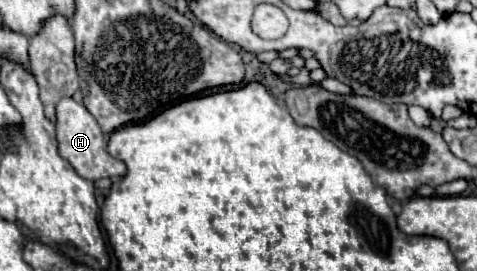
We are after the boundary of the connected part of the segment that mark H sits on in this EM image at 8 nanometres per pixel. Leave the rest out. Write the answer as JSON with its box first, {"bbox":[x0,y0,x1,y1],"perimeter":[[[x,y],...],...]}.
{"bbox":[56,98,126,180],"perimeter":[[[62,98],[58,102],[58,106],[56,106],[56,134],[58,134],[60,156],[66,158],[82,178],[100,180],[100,178],[116,178],[116,176],[126,174],[126,164],[108,154],[106,136],[100,130],[96,118],[86,110],[84,104],[74,102],[72,98]]]}

